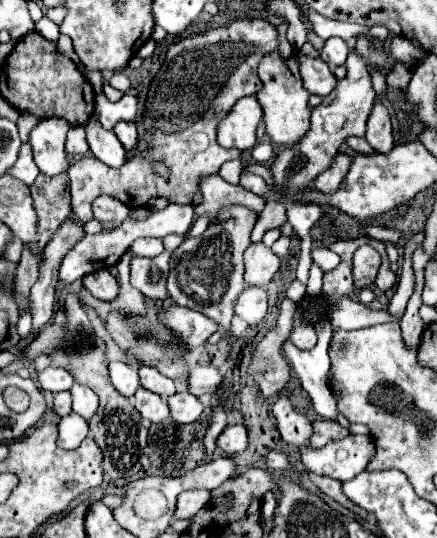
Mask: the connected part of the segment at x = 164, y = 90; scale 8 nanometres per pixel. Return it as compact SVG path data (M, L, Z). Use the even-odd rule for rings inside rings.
M261 18L235 20L229 26L171 44L155 80L153 98L149 96L145 102L143 126L153 134L149 150L137 152L121 168L109 168L97 158L81 158L71 164L67 176L71 180L73 218L79 224L89 222L89 206L99 194L119 198L131 208L147 206L153 198L167 198L171 202L197 206L201 202L199 178L217 174L223 162L241 156L239 150L225 150L217 144L217 126L237 100L255 96L263 88L257 76L257 66L263 56L275 50L279 50L277 28L273 28L269 20ZM157 162L163 162L169 168L167 178L153 170Z

